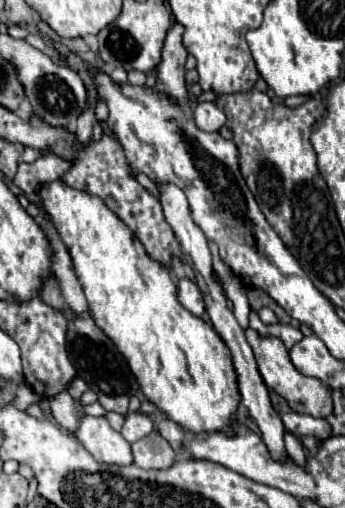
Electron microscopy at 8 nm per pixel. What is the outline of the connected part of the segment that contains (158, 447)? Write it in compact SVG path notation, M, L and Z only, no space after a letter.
M152 430L146 438L132 444L134 464L144 470L164 470L176 462L176 452L160 436L158 430Z

